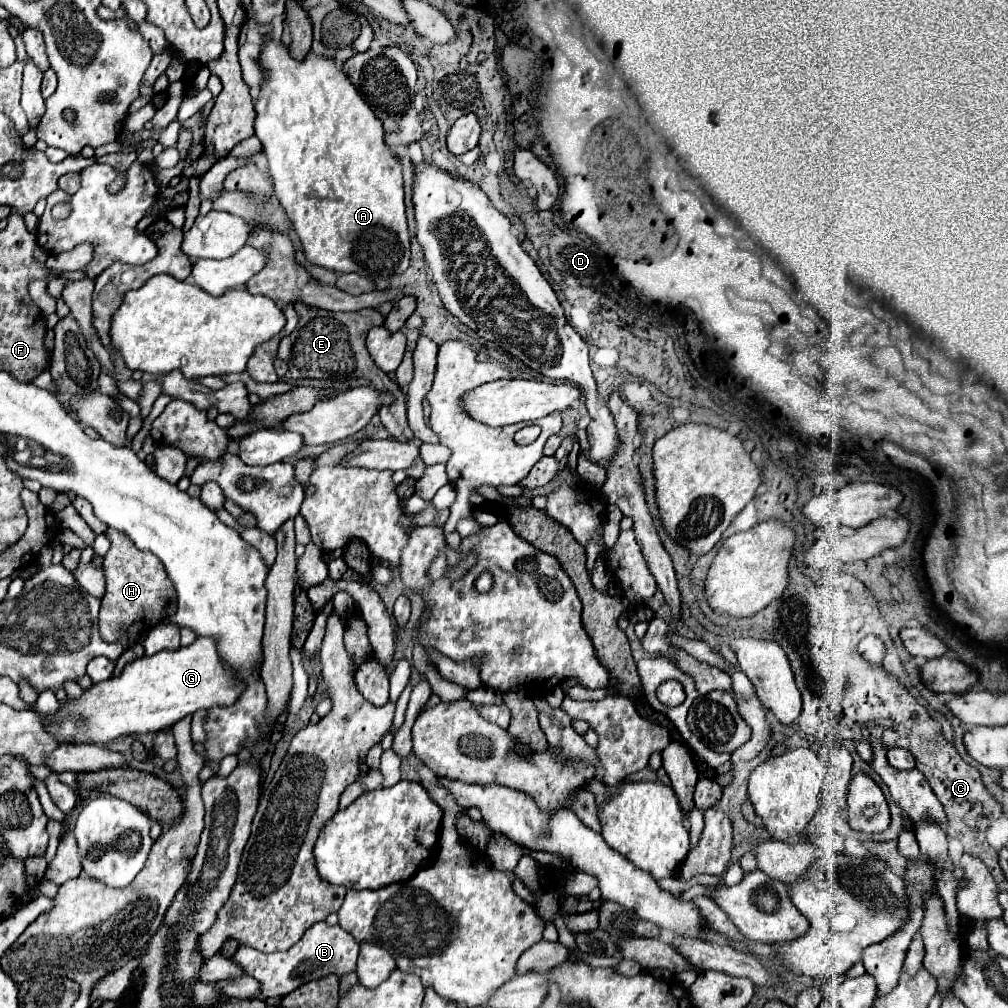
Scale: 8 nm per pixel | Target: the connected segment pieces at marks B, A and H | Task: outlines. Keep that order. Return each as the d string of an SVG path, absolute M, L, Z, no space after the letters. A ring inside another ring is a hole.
M317 922L287 952L263 954L255 948L241 944L237 954L233 956L233 960L237 964L241 964L249 976L253 976L261 982L261 998L269 998L269 996L287 996L289 992L293 992L301 984L317 980L325 974L343 976L347 972L353 972L355 962L357 962L357 954L359 954L359 944L339 924L329 926L325 922Z
M269 36L269 38L265 38L265 44L261 48L259 66L263 70L263 84L261 84L259 98L255 100L255 112L257 112L255 136L261 140L263 152L269 160L269 172L273 178L275 194L277 194L281 206L285 208L285 214L291 220L293 230L297 232L297 236L301 240L301 246L305 250L305 258L311 264L329 268L337 274L357 272L365 278L371 278L379 288L387 288L387 278L407 270L407 266L409 266L409 232L407 232L407 216L405 216L405 202L403 202L401 162L385 144L383 122L379 122L379 118L375 118L375 114L371 114L371 108L363 102L363 98L359 98L359 92L355 90L355 86L351 86L351 80L347 78L347 74L343 74L343 64L335 58L319 58L317 54L309 52L303 62L297 62L295 58L291 58L289 50L281 42L277 42Z
M107 528L105 536L111 540L111 548L103 556L107 590L99 610L101 638L105 642L121 642L121 646L129 648L147 628L151 628L151 620L163 620L163 614L175 612L175 588L155 554L137 550L137 546L119 530Z

